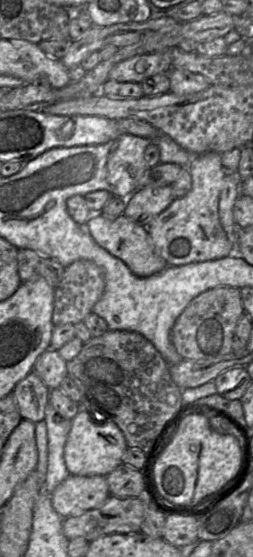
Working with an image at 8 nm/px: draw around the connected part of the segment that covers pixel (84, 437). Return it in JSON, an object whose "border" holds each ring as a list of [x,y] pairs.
{"border":[[[80,409],[77,415],[72,419],[72,426],[70,433],[68,435],[67,442],[65,444],[64,448],[64,459],[66,467],[71,475],[78,475],[78,476],[93,476],[93,475],[101,475],[101,476],[107,476],[109,473],[111,473],[114,469],[116,469],[120,464],[123,463],[122,458],[124,455],[124,452],[128,448],[125,436],[123,432],[120,430],[120,428],[116,425],[116,423],[107,417],[98,416],[97,418],[94,417],[94,414],[89,412],[86,409]]]}

